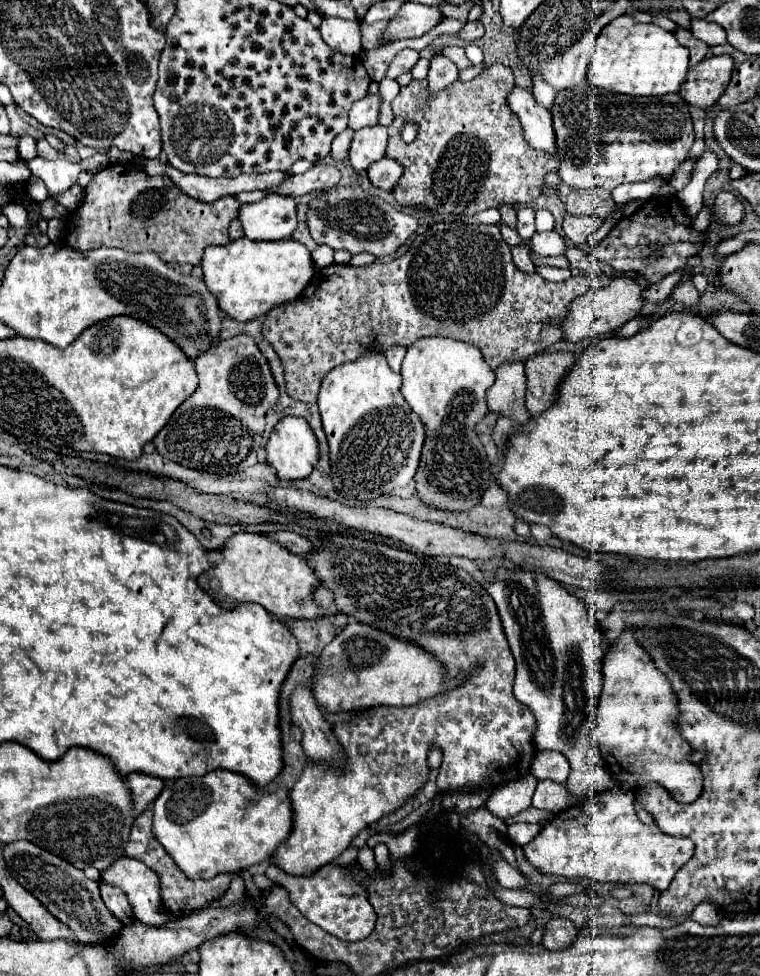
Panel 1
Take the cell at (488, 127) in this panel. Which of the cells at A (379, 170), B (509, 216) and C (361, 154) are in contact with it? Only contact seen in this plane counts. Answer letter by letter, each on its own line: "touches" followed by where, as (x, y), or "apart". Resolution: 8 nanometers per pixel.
A: touches (402, 169)
B: touches (507, 204)
C: touches (387, 141)

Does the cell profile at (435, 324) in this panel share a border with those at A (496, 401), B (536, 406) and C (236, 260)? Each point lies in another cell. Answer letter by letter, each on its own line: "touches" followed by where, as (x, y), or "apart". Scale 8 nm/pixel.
A: touches (508, 361)
B: touches (533, 354)
C: touches (290, 300)

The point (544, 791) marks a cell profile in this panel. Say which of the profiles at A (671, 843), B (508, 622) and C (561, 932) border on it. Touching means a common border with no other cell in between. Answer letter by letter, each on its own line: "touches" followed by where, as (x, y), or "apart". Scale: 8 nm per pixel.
A: touches (563, 808)
B: touches (568, 792)
C: apart

